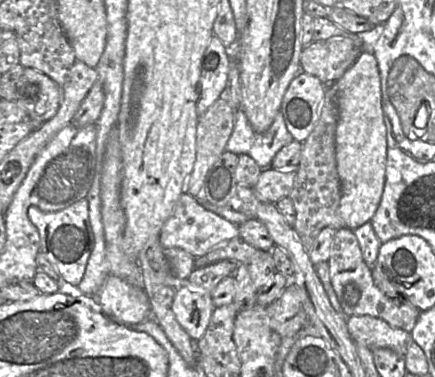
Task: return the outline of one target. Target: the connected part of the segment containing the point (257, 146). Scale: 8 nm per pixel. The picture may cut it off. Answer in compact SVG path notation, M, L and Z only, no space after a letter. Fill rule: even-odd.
M243 110L235 113L232 134L226 149L234 154L250 156L262 169L269 168L276 153L293 141L281 113L264 133L253 130Z

